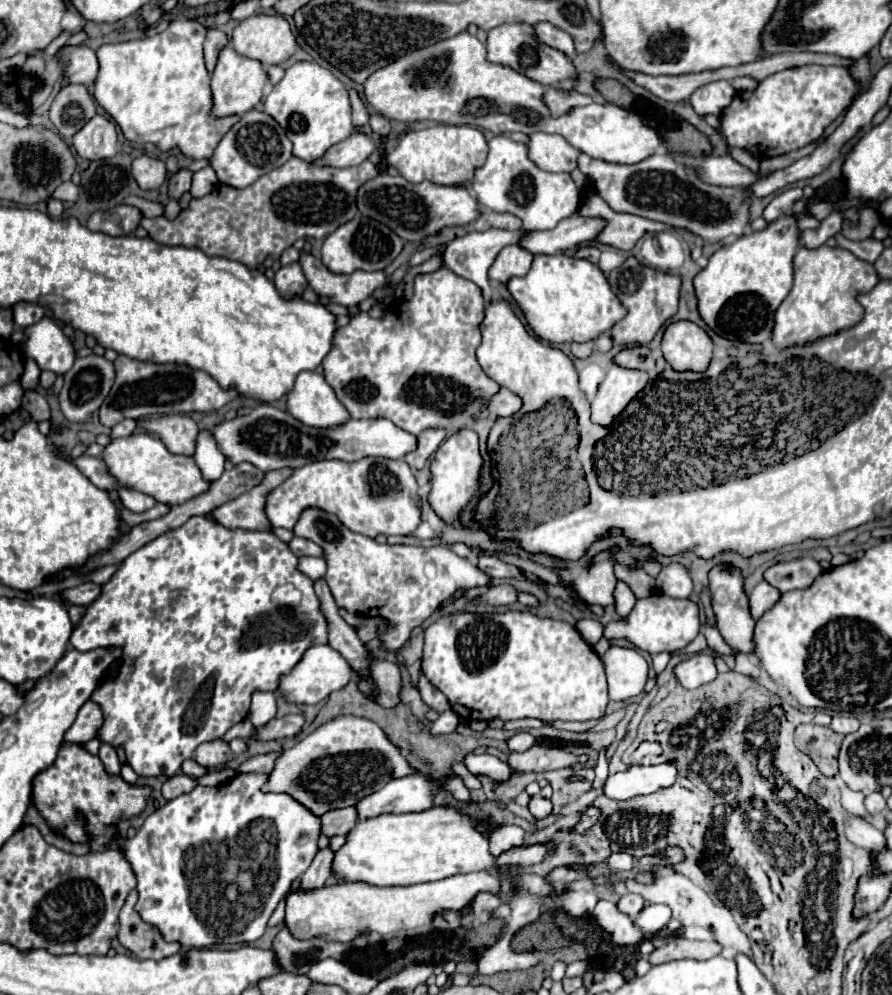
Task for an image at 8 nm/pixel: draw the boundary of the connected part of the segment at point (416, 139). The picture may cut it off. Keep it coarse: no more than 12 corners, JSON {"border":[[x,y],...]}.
{"border":[[472,126],[402,136],[390,166],[410,182],[472,180],[488,154]]}

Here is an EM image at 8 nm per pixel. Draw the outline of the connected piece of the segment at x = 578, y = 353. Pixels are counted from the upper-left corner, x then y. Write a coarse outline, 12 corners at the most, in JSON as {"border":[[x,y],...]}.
{"border":[[574,342],[570,346],[576,358],[588,358],[594,342]]}

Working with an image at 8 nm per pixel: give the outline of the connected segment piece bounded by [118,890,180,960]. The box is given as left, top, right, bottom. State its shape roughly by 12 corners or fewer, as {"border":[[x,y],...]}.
{"border":[[132,890],[120,910],[118,940],[138,958],[162,960],[180,950],[134,910]]}

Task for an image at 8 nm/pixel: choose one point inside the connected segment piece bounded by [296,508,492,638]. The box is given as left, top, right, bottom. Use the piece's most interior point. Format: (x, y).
(404, 584)

